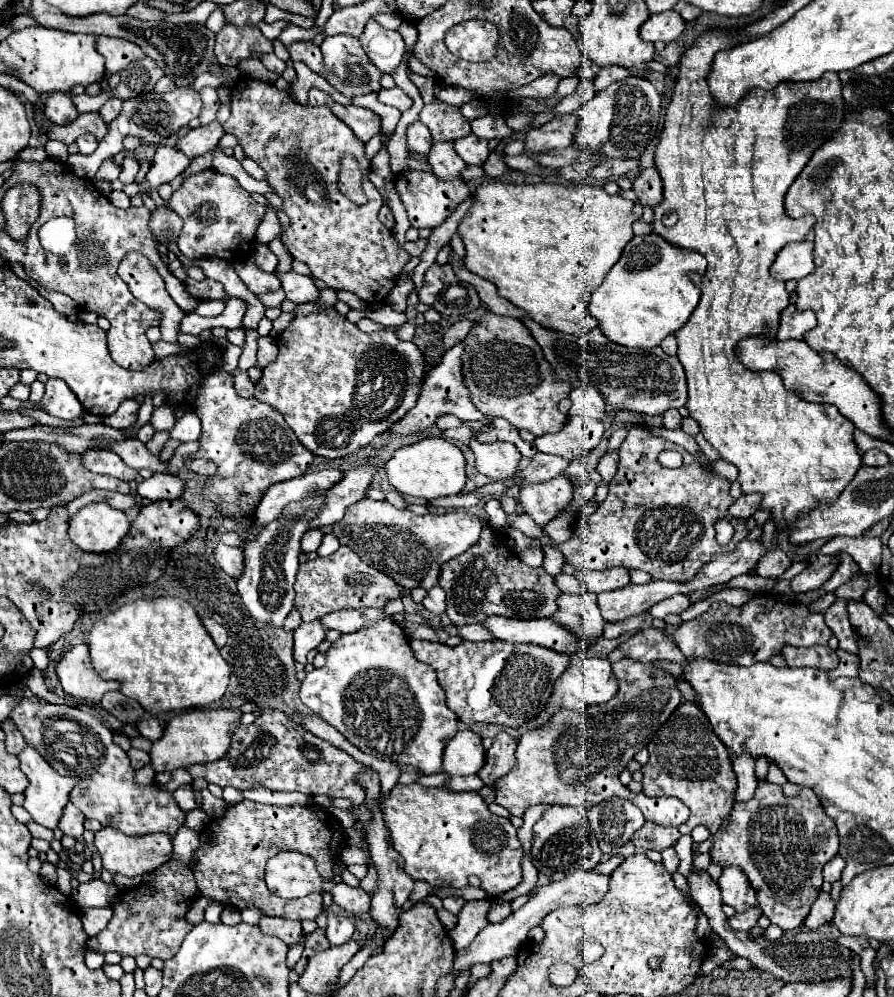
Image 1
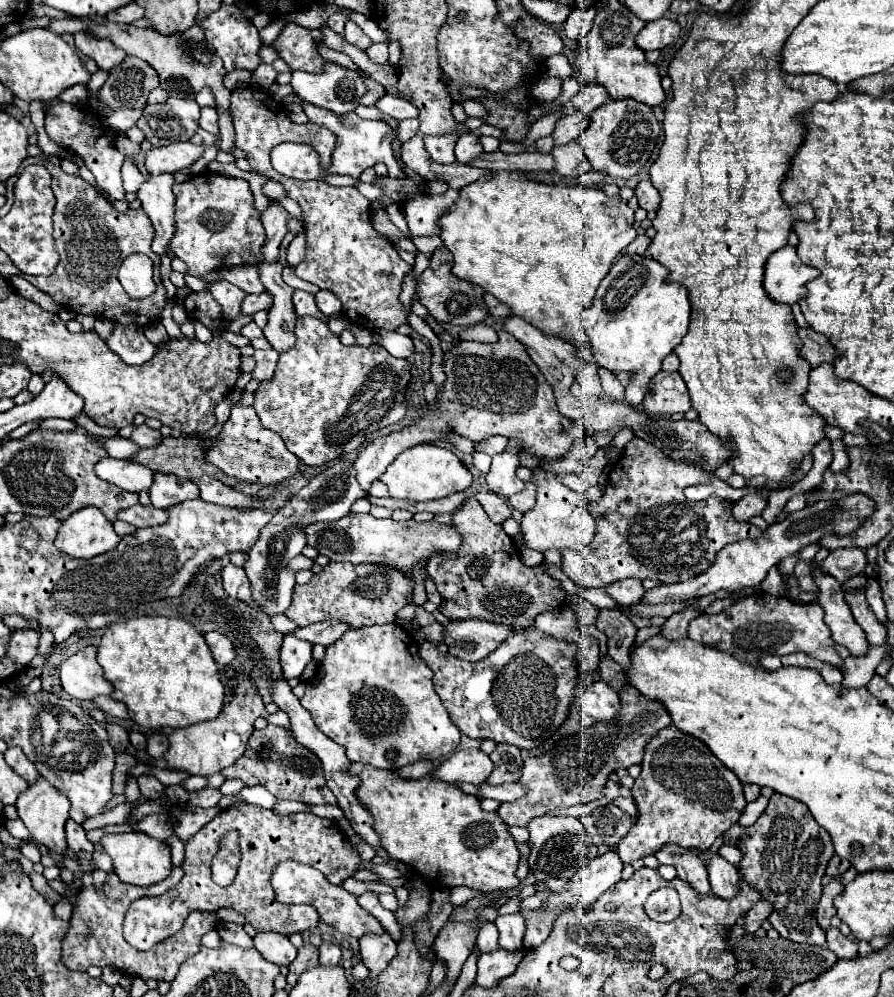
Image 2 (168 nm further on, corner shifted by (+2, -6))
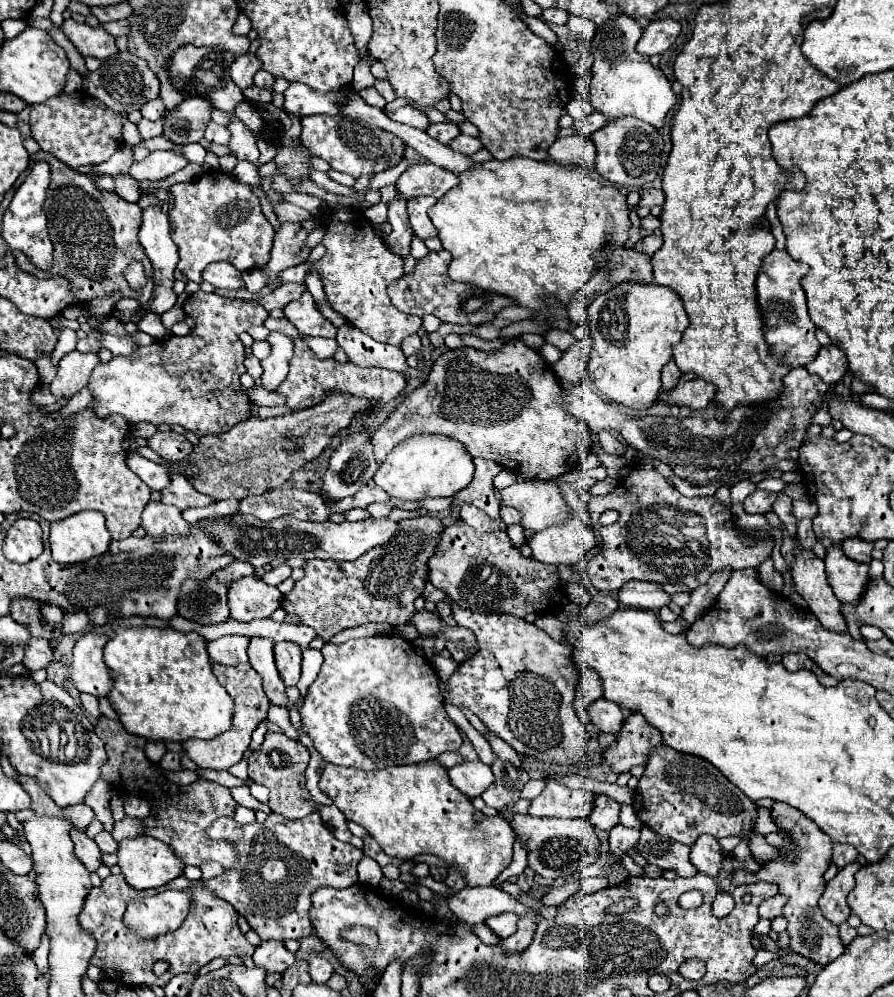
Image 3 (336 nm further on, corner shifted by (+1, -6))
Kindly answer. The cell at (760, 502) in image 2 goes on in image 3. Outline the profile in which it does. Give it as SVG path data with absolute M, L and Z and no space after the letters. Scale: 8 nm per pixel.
M756 489L752 495L748 495L744 499L744 509L746 513L768 513L772 509L772 503L776 501L776 493L770 493L770 491L762 491L762 489Z

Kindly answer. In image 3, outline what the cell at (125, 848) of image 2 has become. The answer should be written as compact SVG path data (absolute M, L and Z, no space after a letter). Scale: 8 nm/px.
M134 837L134 839L124 839L120 841L118 847L118 865L126 877L126 881L134 889L152 889L152 887L162 887L168 881L176 879L184 871L184 863L174 855L174 849L154 837Z

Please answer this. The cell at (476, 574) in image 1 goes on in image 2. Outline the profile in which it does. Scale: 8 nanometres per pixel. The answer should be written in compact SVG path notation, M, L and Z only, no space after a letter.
M469 499L453 513L453 525L463 533L463 547L455 555L435 555L427 573L435 581L443 603L439 611L451 621L485 619L517 629L533 627L535 615L565 605L561 583L545 573L545 565L525 567L517 555L515 541L495 525L479 501Z

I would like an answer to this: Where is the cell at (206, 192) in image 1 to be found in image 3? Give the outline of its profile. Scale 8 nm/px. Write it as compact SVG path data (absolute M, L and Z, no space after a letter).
M204 173L190 183L172 185L174 207L168 217L174 223L172 239L178 245L178 269L190 279L200 283L202 271L214 261L228 261L238 271L264 267L270 257L274 227L264 217L258 197L250 185L244 185L228 173Z

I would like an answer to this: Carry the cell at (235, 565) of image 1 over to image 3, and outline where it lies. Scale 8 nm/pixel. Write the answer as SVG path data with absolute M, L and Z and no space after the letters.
M242 577L230 585L228 605L234 621L254 621L270 617L282 603L278 587L266 585L258 577Z

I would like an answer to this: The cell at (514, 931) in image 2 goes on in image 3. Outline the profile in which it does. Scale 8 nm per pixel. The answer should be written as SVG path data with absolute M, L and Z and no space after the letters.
M500 913L500 915L488 917L484 923L492 929L492 933L496 933L500 939L504 939L516 931L516 921L518 921L516 913Z

